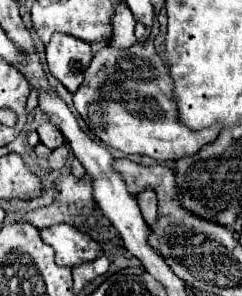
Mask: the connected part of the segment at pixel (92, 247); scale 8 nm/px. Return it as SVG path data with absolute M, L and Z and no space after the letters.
M51 225L41 229L41 237L55 249L55 261L61 267L77 267L87 261L95 261L101 255L101 245L87 233L71 225Z

